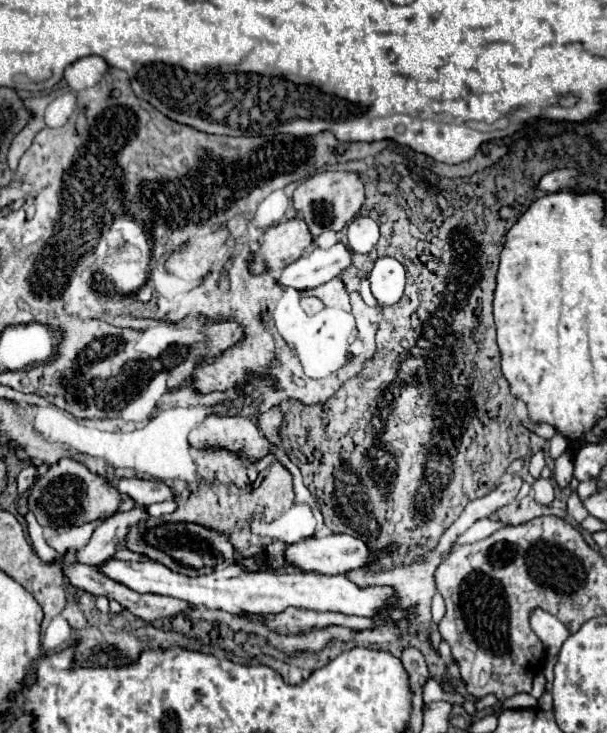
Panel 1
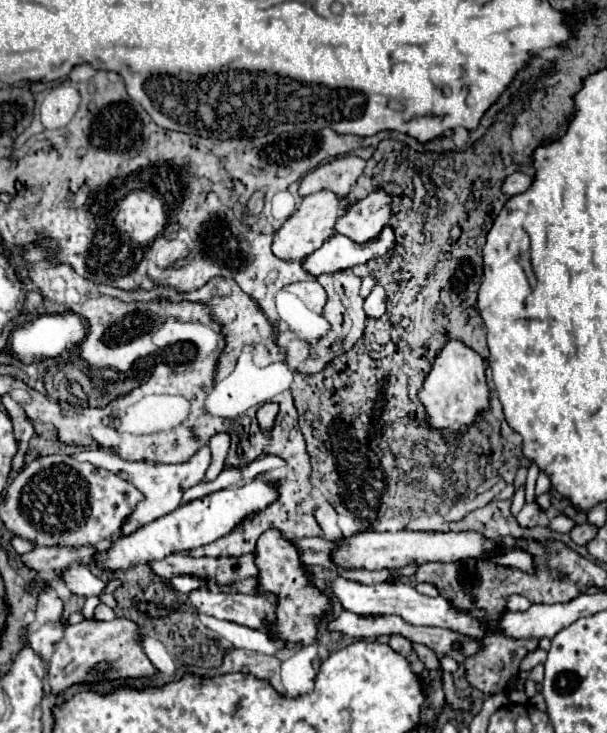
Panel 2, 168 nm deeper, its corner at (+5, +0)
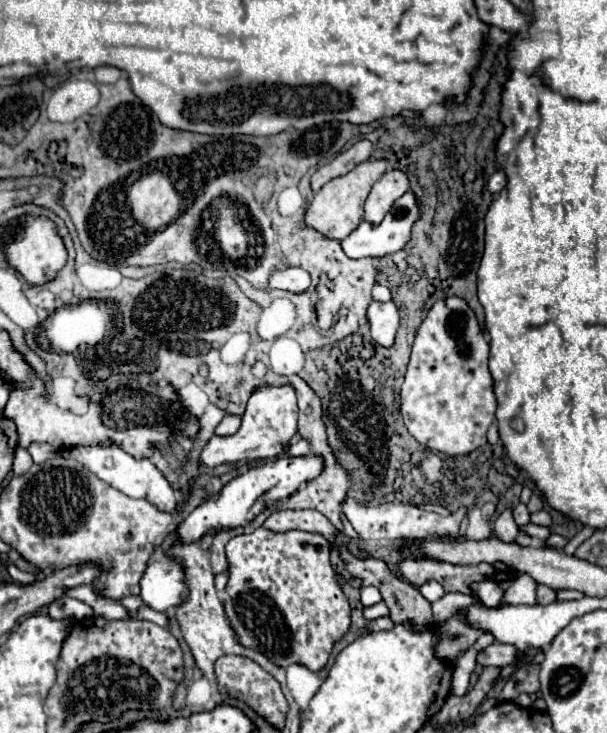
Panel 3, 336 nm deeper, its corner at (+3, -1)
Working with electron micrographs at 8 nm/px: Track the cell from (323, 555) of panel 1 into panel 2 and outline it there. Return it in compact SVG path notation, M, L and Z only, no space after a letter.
M358 532L346 538L344 544L332 554L332 560L338 568L402 568L408 564L426 564L426 562L458 562L468 558L486 556L486 560L494 560L494 564L506 564L510 568L518 568L522 572L534 572L534 558L524 548L512 548L504 542L490 540L478 532Z

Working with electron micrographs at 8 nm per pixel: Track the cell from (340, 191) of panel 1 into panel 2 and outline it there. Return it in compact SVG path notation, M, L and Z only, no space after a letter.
M358 156L336 158L308 172L300 182L298 194L308 196L318 190L332 190L338 198L344 198L350 194L350 188L356 184L364 166L366 166L366 160Z

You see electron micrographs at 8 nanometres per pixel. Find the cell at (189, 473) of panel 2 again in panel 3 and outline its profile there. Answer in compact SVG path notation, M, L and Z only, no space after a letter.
M290 385L284 387L262 387L252 393L246 413L242 417L242 427L236 435L230 437L212 437L200 453L200 463L208 469L214 469L222 463L238 463L248 459L270 459L282 455L288 441L296 433L296 395Z

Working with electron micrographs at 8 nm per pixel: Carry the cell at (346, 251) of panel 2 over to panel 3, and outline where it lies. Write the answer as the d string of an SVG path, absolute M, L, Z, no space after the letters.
M404 193L404 197L400 197L400 201L396 201L396 205L392 207L392 211L384 217L384 221L378 227L372 227L368 223L360 223L344 241L342 241L342 251L350 257L350 259L362 259L362 257L384 257L384 255L392 255L396 251L400 251L408 241L410 241L410 229L412 223L418 217L416 209L416 197L412 197L412 193Z

